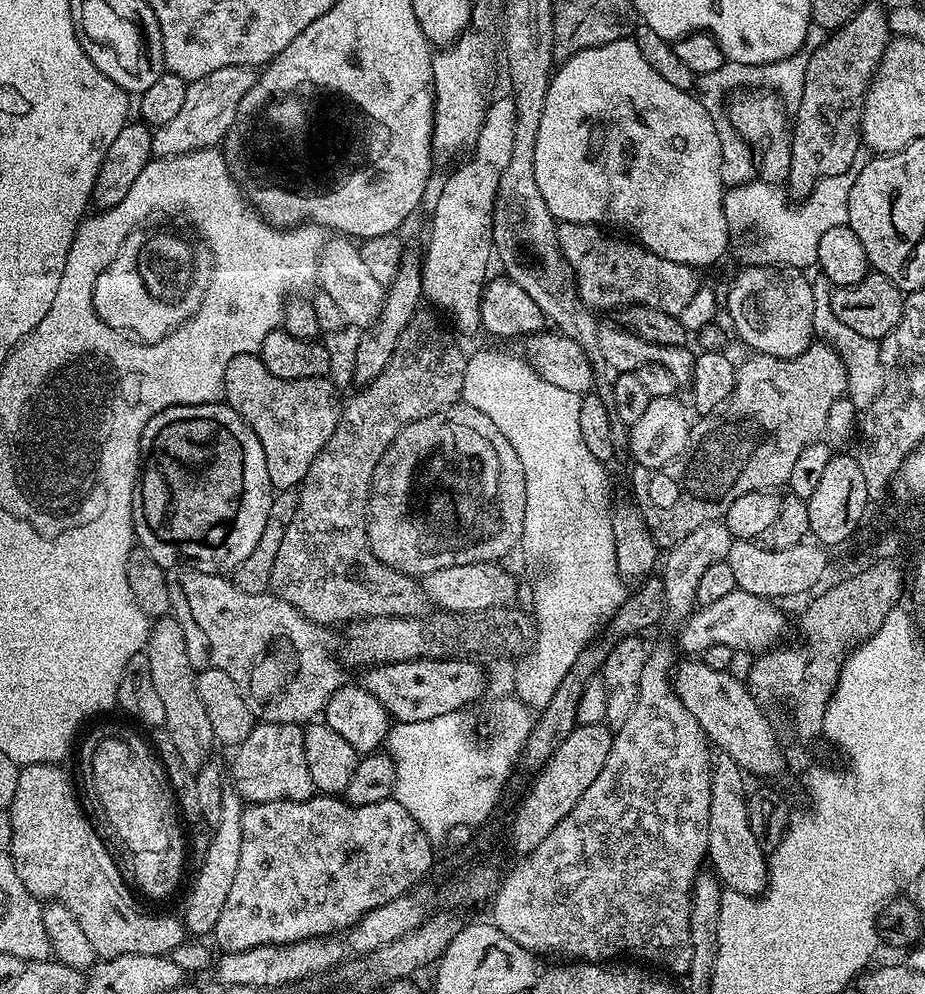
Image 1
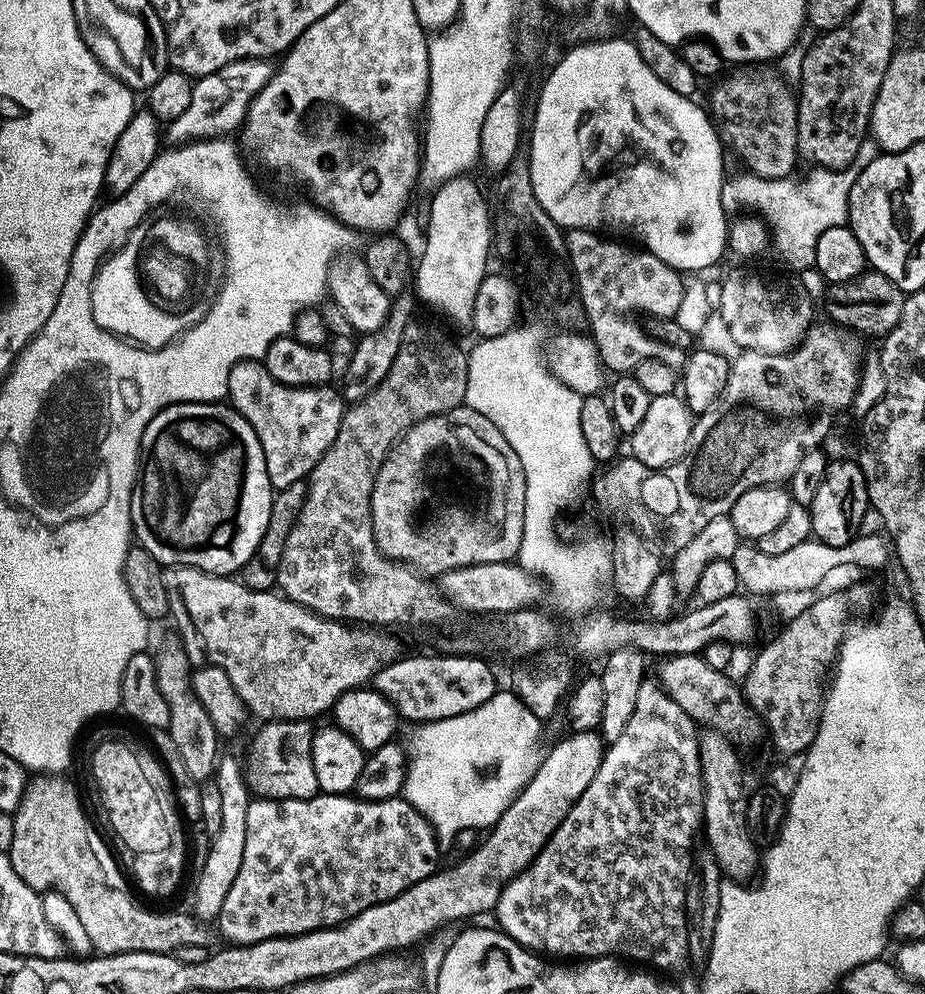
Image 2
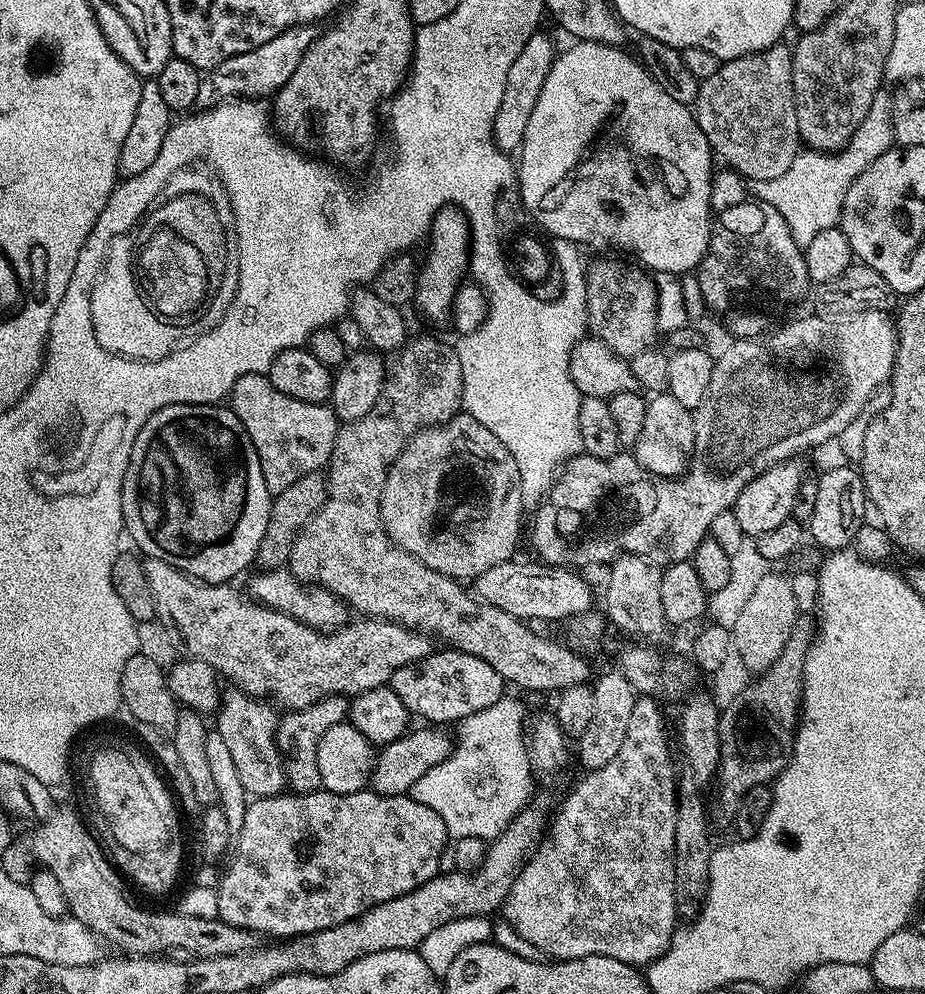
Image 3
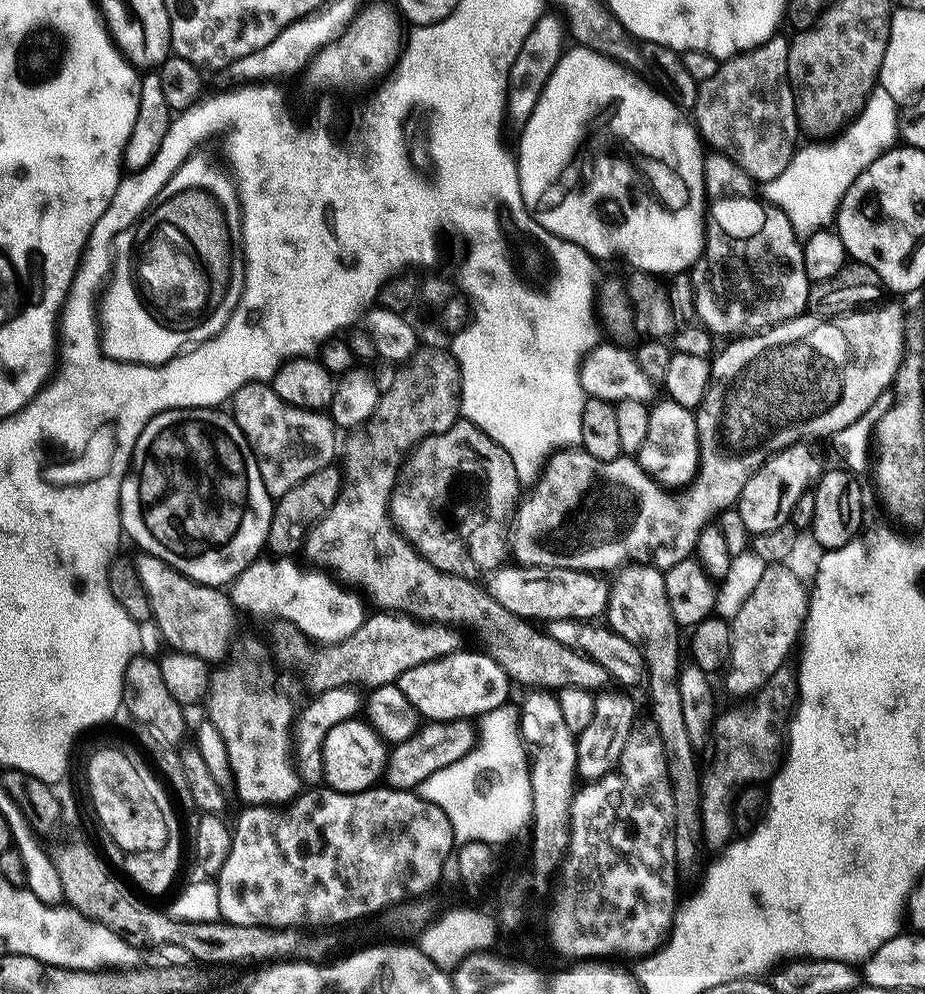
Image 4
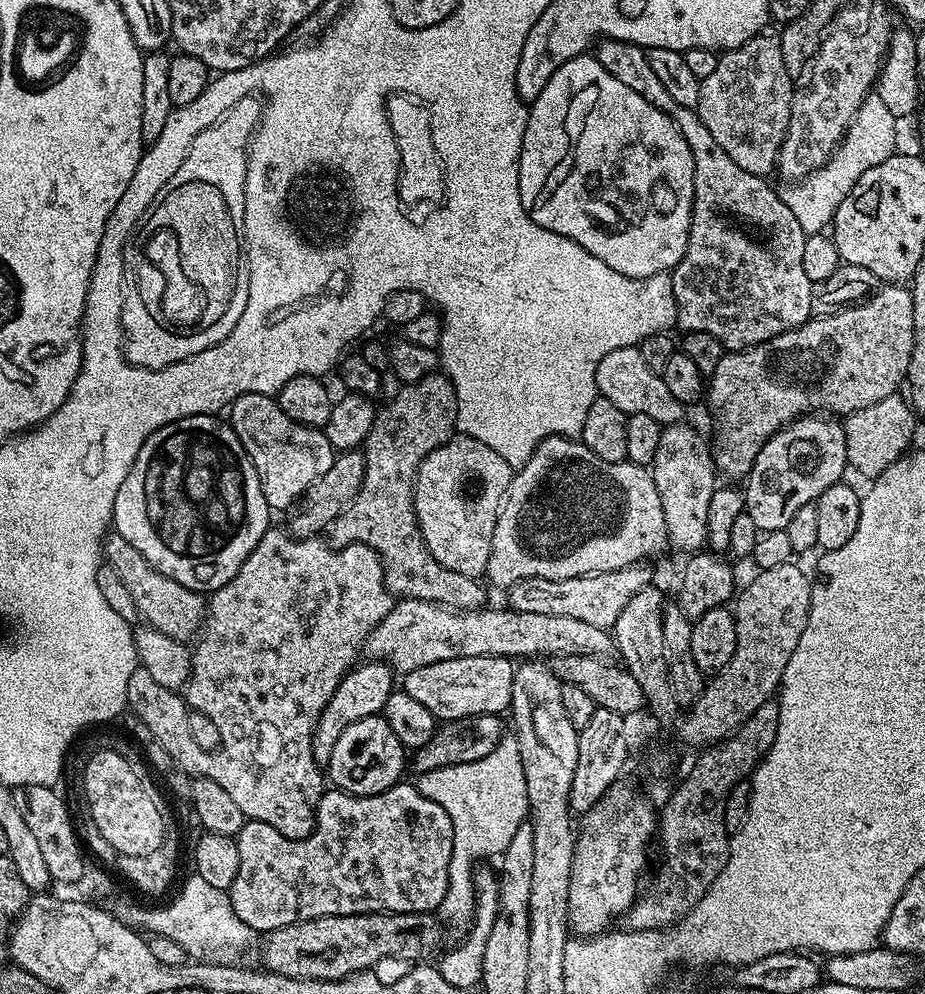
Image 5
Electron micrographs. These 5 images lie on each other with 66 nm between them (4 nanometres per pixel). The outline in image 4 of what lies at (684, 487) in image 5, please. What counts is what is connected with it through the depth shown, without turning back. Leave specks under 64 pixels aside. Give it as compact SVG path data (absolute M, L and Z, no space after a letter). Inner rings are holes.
M667 398L655 403L650 410L650 427L646 442L638 454L638 465L647 474L649 481L655 482L661 489L674 490L683 484L683 488L691 485L700 469L695 411L686 406L678 406L678 402Z

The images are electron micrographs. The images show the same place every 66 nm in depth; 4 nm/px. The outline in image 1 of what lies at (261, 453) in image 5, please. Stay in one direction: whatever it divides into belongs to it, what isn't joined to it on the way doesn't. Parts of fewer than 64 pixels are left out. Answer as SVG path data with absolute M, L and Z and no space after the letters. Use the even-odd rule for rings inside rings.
M238 354L230 358L222 396L247 422L250 430L254 430L258 442L262 442L262 454L266 454L266 470L273 489L300 485L322 446L330 442L342 407L341 397L336 397L336 388L330 381L319 376L301 380L280 378L270 374L256 354Z

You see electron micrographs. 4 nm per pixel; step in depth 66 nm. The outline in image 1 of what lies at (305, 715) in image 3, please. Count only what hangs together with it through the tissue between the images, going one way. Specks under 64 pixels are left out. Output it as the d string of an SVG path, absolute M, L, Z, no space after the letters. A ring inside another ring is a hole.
M260 722L253 727L249 736L235 749L236 757L230 768L230 784L245 805L265 804L279 800L309 800L314 794L310 766L306 766L304 749L304 728L298 724L269 724Z

